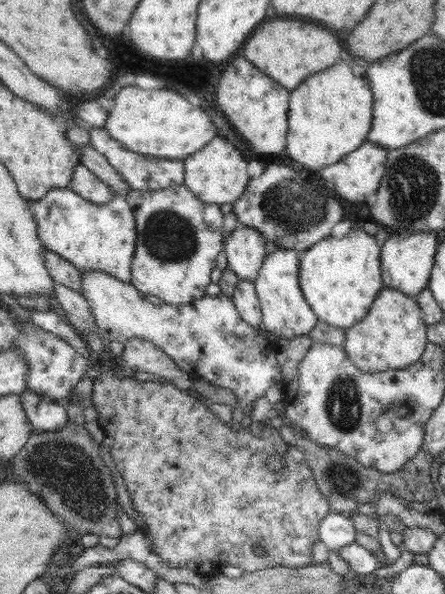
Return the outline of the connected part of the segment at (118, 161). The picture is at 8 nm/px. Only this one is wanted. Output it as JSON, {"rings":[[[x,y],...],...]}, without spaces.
{"rings":[[[90,127],[90,144],[118,171],[118,174],[129,184],[129,188],[140,191],[162,190],[172,185],[179,185],[184,180],[183,161],[165,160],[145,154],[126,150],[117,140],[114,140],[102,127]]]}

